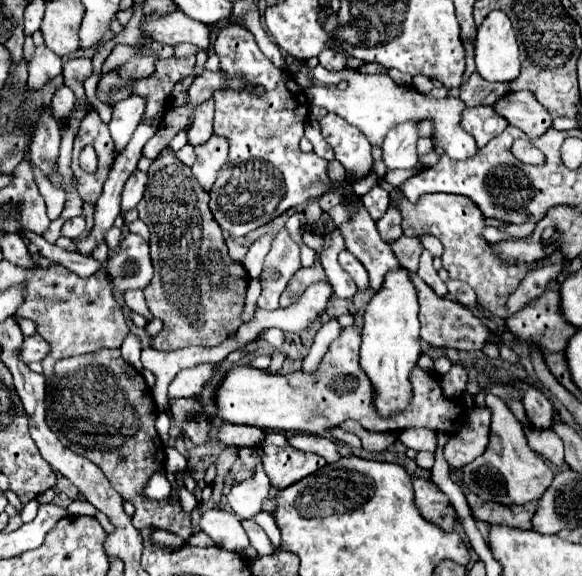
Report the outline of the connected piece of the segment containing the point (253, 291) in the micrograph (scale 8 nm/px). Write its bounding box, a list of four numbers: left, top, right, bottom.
[242,278,260,322]

